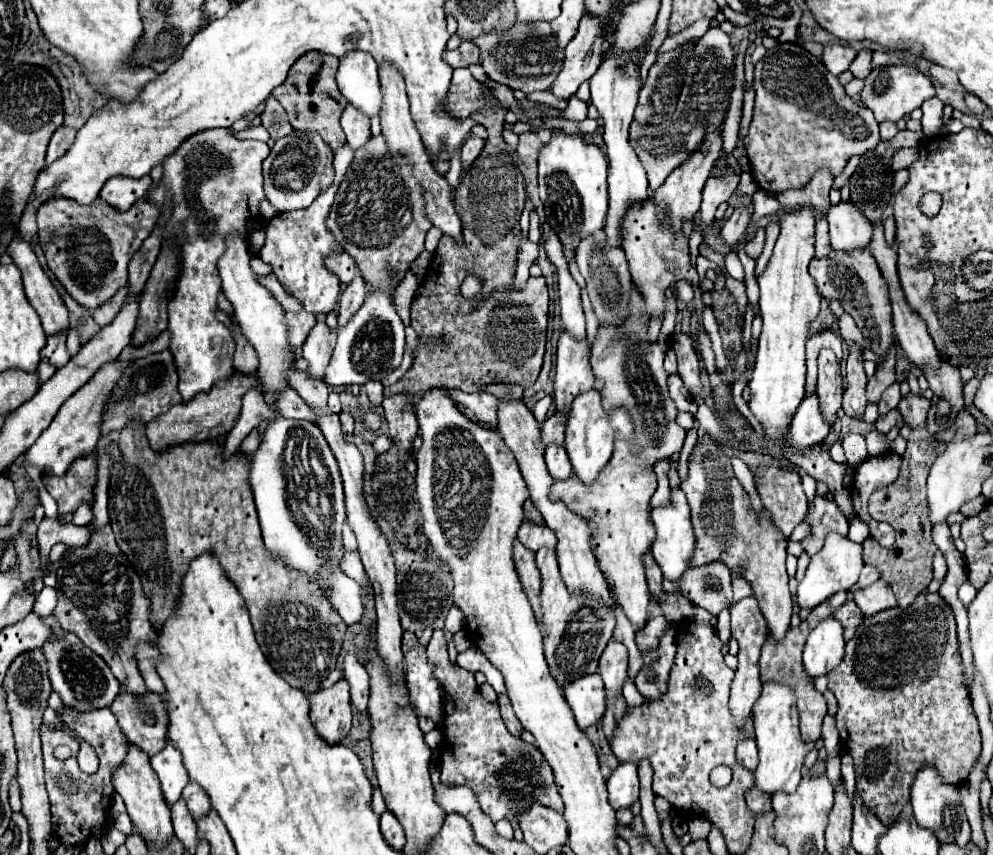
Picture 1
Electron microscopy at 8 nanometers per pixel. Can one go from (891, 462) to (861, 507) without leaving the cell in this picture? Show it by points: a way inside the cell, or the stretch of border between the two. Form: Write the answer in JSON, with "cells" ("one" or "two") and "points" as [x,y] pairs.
{"cells":"one","points":[[864,497]]}

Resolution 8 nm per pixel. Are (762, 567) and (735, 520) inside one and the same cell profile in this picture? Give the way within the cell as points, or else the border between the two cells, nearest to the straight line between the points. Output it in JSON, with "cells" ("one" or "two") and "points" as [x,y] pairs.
{"cells":"one","points":[[755,542]]}

